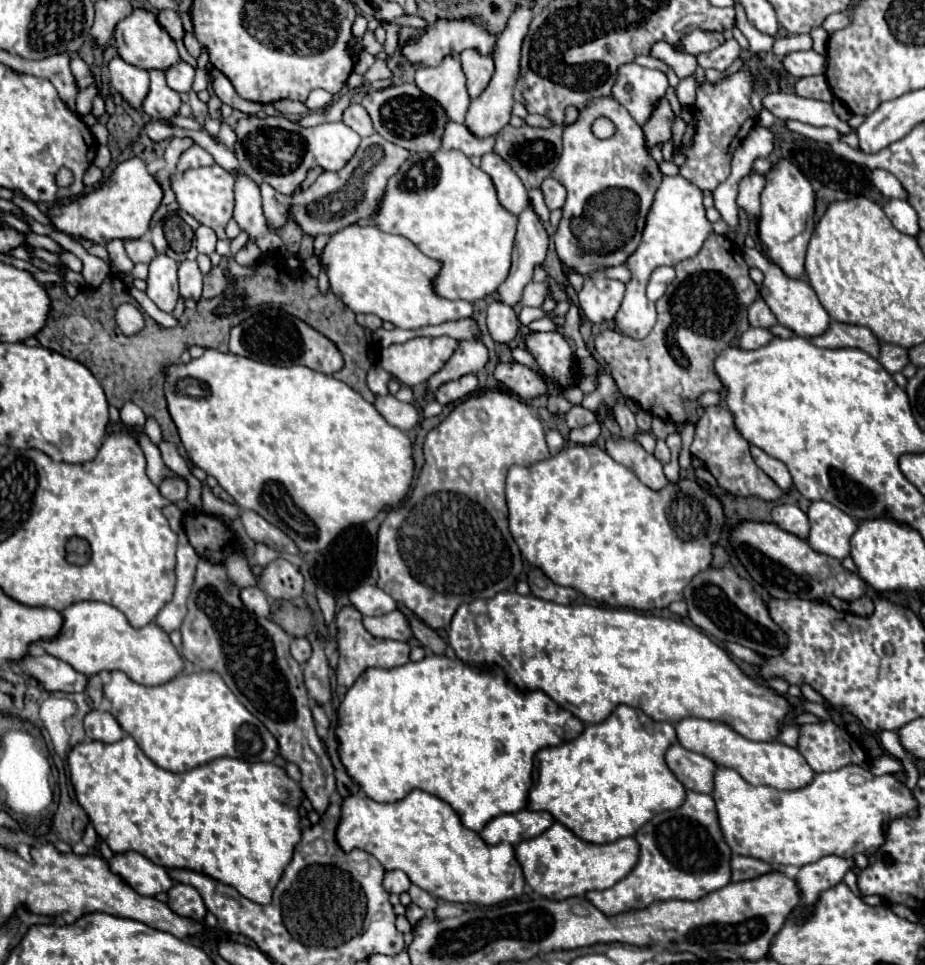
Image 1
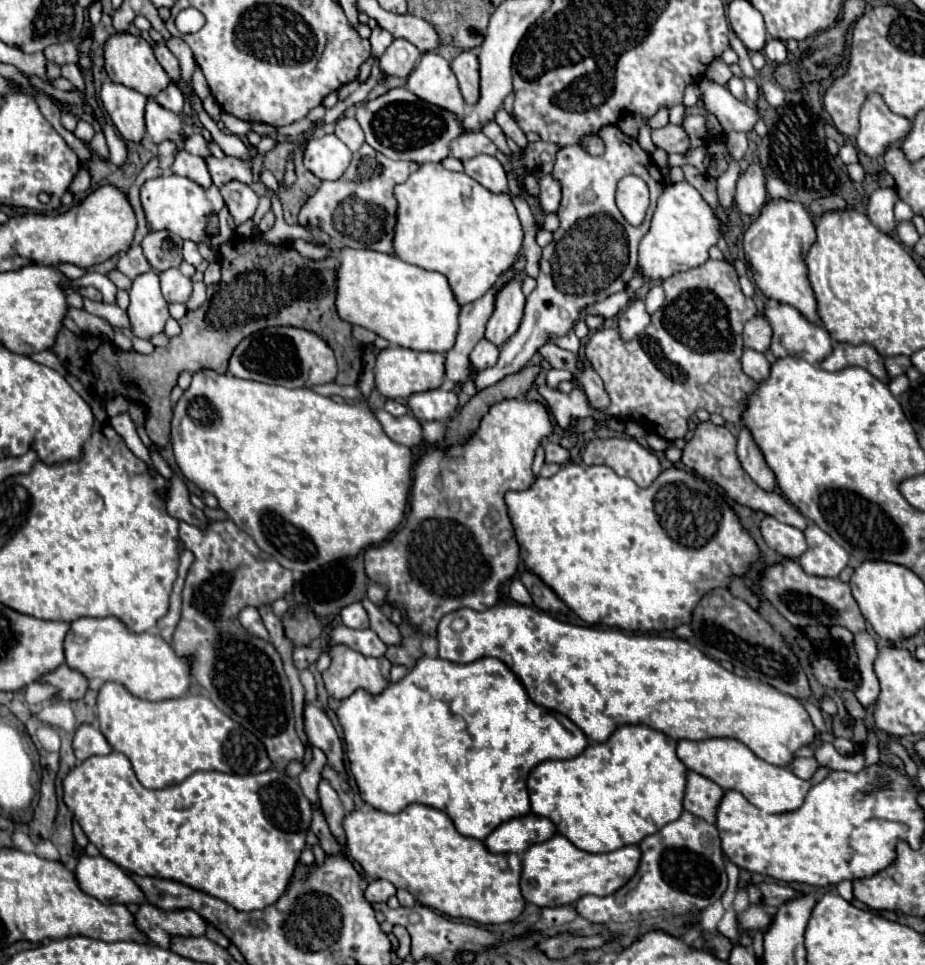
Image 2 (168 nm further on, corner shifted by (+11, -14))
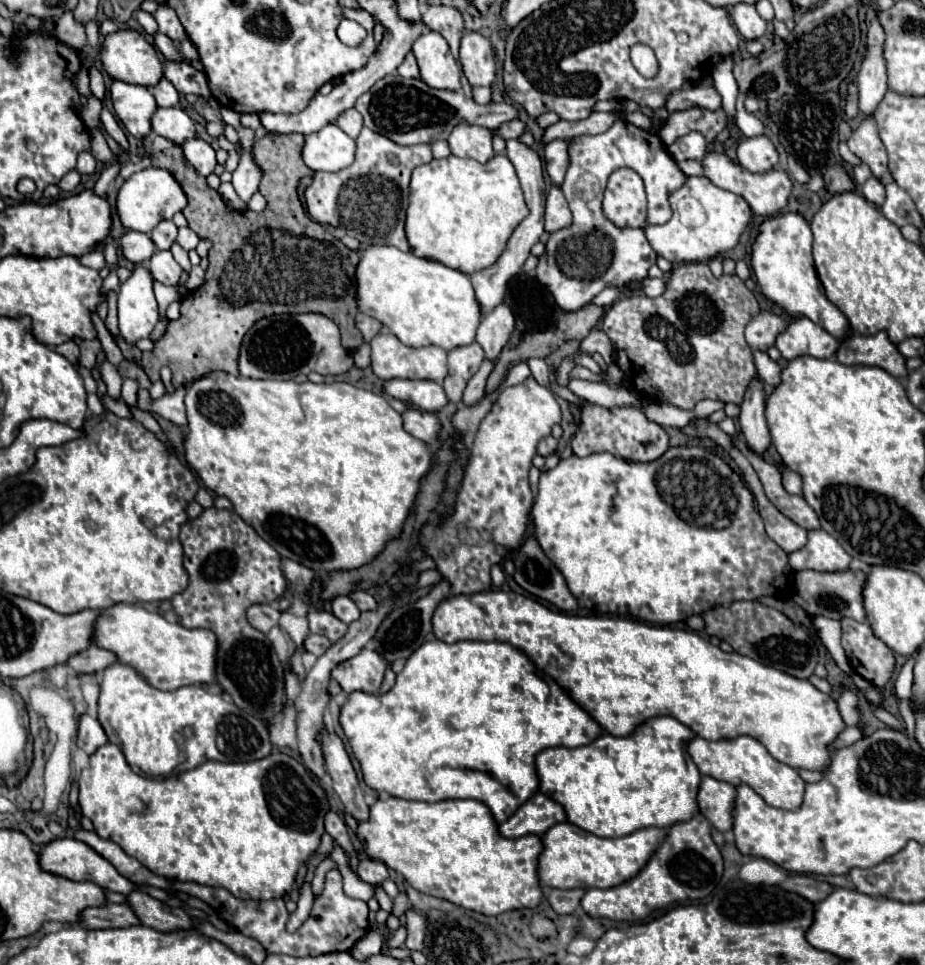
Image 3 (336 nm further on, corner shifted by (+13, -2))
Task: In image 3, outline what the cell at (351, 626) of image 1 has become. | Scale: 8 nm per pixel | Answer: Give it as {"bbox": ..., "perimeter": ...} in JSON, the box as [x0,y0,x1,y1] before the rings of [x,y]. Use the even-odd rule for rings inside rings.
{"bbox":[331,649,387,693],"perimeter":[[[363,649],[355,657],[339,663],[331,671],[331,677],[343,687],[345,693],[351,691],[379,693],[385,669],[387,661],[377,651]]]}

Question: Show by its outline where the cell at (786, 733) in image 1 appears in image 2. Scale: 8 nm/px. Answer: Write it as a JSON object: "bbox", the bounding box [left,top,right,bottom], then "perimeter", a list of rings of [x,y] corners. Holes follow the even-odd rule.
{"bbox":[789,757,819,779],"perimeter":[[[811,757],[811,759],[797,759],[797,761],[793,761],[789,767],[791,767],[791,771],[793,771],[799,779],[811,779],[813,773],[815,773],[815,769],[817,769],[819,765],[817,765],[817,761]]]}

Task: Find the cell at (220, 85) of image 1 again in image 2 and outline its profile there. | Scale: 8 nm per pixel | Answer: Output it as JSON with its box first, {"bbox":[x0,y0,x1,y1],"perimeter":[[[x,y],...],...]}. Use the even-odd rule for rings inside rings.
{"bbox":[221,113,251,137],"perimeter":[[[221,113],[221,121],[225,123],[225,127],[229,129],[229,133],[233,135],[239,135],[239,137],[245,137],[249,131],[251,131],[251,125],[247,121],[241,121],[233,115],[227,115],[227,113]]]}

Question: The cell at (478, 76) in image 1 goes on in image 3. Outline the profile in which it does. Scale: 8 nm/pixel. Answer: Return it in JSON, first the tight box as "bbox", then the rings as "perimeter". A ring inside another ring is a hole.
{"bbox":[459,33,495,85],"perimeter":[[[465,33],[459,61],[471,85],[491,85],[495,79],[495,53],[489,39],[479,33]]]}

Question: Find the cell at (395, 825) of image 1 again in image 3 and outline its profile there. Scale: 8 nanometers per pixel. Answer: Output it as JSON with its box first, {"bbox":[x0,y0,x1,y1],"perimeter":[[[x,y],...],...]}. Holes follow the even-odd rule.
{"bbox":[355,799,543,915],"perimeter":[[[377,799],[369,807],[369,819],[359,821],[355,829],[367,857],[383,861],[389,869],[401,873],[411,887],[421,893],[447,899],[465,909],[483,915],[501,915],[513,909],[533,909],[539,905],[543,893],[537,881],[537,857],[543,849],[537,835],[517,839],[501,837],[497,823],[489,809],[475,799],[447,799],[447,801],[407,801],[407,799]]]}

